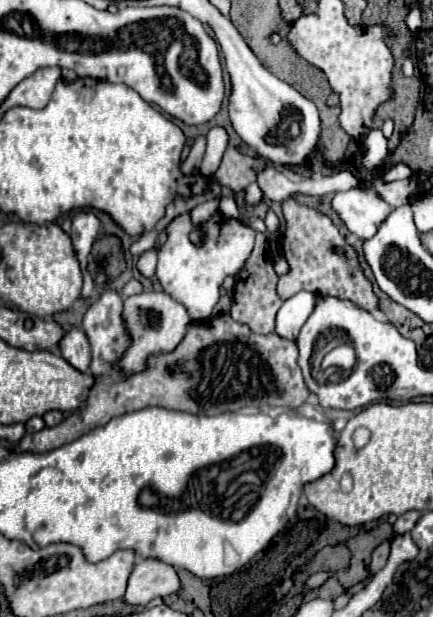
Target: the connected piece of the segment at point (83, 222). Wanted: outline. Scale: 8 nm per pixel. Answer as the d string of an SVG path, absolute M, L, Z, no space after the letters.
M76 213L76 217L72 219L70 237L82 269L86 269L88 265L88 255L98 237L98 229L100 229L100 221L96 219L94 213Z

